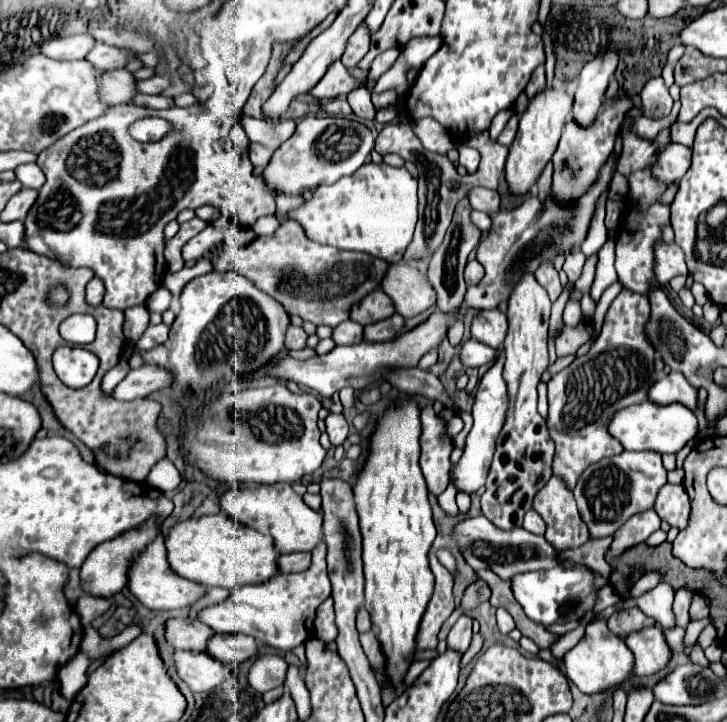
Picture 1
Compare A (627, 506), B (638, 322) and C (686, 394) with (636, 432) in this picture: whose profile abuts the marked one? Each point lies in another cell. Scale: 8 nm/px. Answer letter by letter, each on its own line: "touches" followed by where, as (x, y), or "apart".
A: touches (644, 450)
B: touches (612, 418)
C: touches (670, 403)

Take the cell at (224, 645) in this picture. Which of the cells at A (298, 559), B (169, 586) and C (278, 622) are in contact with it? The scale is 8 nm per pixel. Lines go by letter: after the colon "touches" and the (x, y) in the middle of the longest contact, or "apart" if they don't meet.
A: apart
B: apart
C: touches (240, 633)

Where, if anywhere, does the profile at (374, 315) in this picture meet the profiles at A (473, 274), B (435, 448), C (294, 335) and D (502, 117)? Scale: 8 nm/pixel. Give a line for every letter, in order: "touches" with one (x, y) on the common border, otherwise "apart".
A: apart
B: apart
C: apart
D: apart

